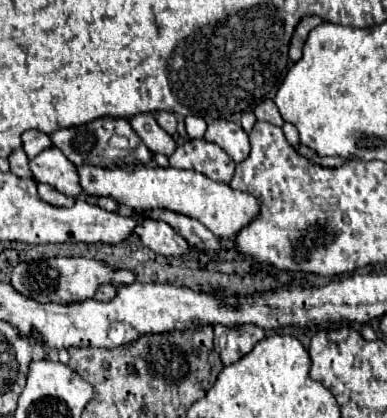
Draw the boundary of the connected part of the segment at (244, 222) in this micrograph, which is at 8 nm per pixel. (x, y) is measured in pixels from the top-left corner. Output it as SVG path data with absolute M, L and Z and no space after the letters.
M77 166L81 192L85 196L109 196L119 204L131 210L155 210L165 208L205 224L217 238L233 242L243 230L259 216L259 200L247 192L233 190L229 184L207 178L195 170L177 170L177 168L97 168L97 166Z

